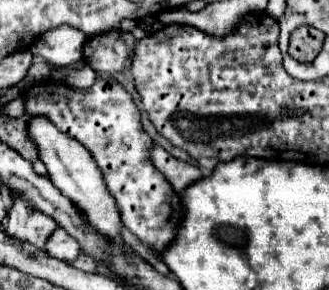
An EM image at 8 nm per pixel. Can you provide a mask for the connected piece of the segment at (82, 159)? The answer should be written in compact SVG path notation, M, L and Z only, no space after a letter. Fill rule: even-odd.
M33 117L29 121L29 135L33 137L33 141L39 149L41 161L47 165L47 171L51 175L53 185L57 189L61 189L61 193L65 193L65 197L69 197L85 213L85 219L87 219L89 225L93 225L97 231L111 237L117 245L121 245L123 239L119 235L119 227L121 227L119 211L117 211L115 201L113 201L113 197L109 195L109 191L103 183L103 177L101 177L101 171L99 171L97 163L87 153L87 149L81 147L73 137L63 135L45 117Z

